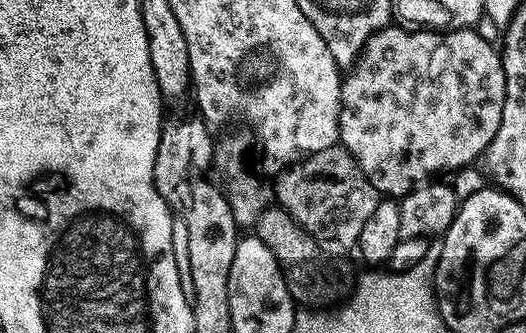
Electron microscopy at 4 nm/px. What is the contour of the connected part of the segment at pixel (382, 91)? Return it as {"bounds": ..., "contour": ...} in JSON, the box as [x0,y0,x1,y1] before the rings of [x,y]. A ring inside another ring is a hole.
{"bounds":[338,26,506,198],"contour":[[[387,26],[368,38],[368,42],[358,55],[354,67],[345,73],[342,82],[342,105],[340,106],[340,118],[338,119],[338,139],[341,147],[352,154],[352,158],[360,166],[360,170],[372,182],[372,186],[383,197],[401,198],[408,195],[419,183],[425,181],[433,172],[450,172],[453,168],[462,168],[470,164],[474,159],[481,157],[486,147],[492,142],[496,130],[500,130],[500,118],[504,110],[504,98],[506,97],[506,79],[504,78],[504,66],[499,49],[494,48],[481,36],[474,32],[473,27],[455,28],[453,30],[411,30],[406,26],[394,28]]]}

